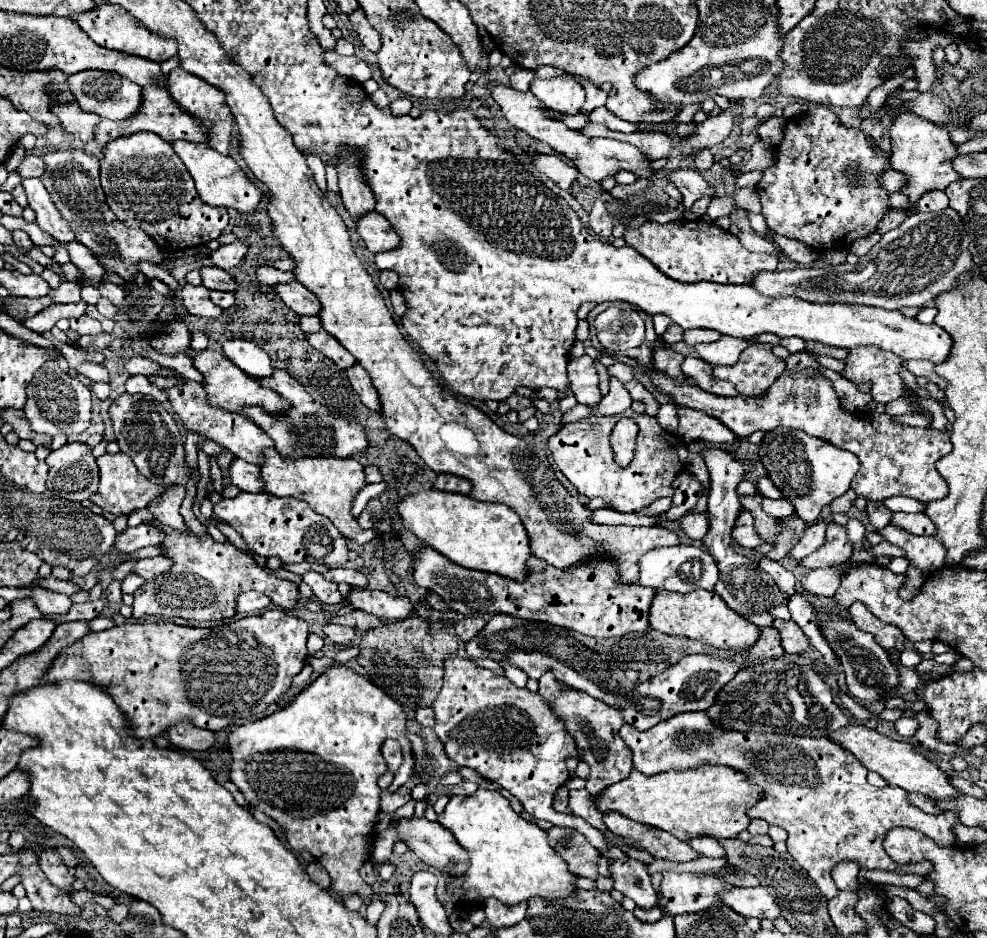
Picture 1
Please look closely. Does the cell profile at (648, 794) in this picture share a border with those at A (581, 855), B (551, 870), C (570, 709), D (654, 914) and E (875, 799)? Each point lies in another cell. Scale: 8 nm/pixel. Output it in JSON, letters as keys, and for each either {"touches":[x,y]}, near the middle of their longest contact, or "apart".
{"A":"apart","B":"apart","C":{"touches":[614,783]},"D":"apart","E":{"touches":[713,764]}}

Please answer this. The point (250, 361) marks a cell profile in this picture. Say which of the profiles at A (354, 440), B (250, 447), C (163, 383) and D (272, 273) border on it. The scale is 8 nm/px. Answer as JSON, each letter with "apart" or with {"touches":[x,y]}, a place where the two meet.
{"A":{"touches":[267,375]},"B":"apart","C":"apart","D":"apart"}

